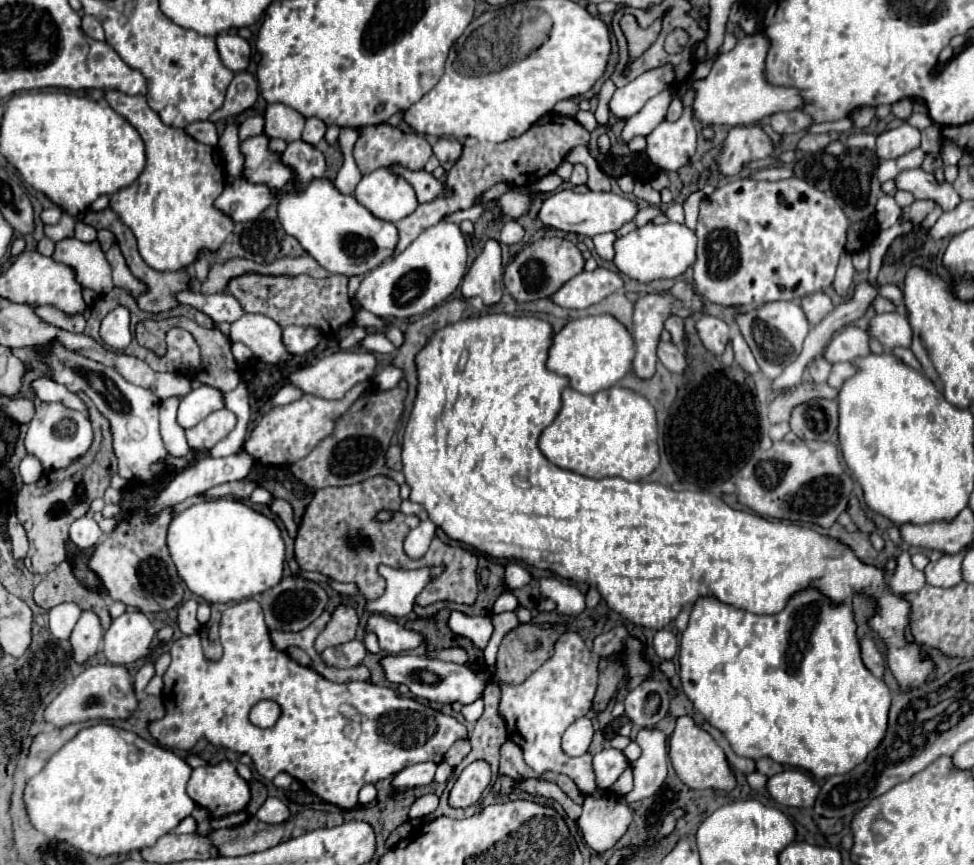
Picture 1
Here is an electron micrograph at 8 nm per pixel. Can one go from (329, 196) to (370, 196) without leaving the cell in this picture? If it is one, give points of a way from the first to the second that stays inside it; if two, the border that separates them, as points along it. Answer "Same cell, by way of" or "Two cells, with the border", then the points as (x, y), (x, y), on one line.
Two cells, with the border (353, 194), (355, 199), (363, 207), (369, 209), (375, 217), (395, 224)

